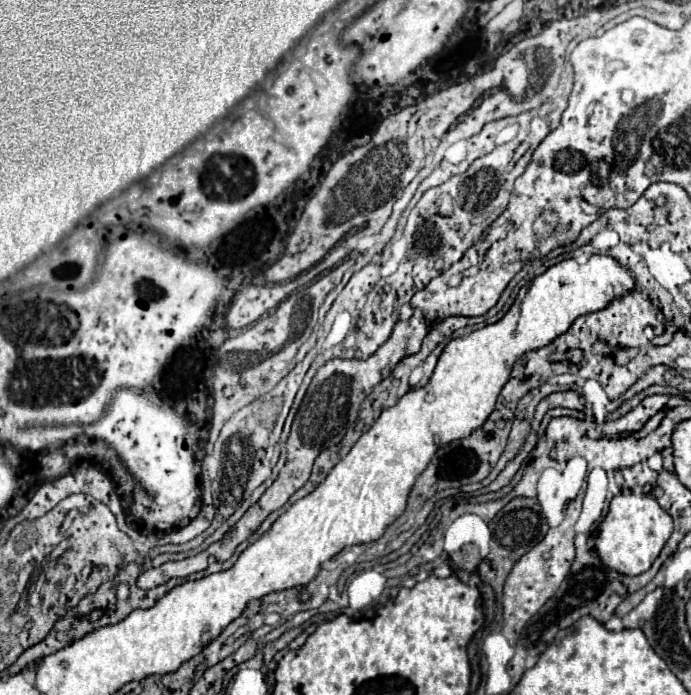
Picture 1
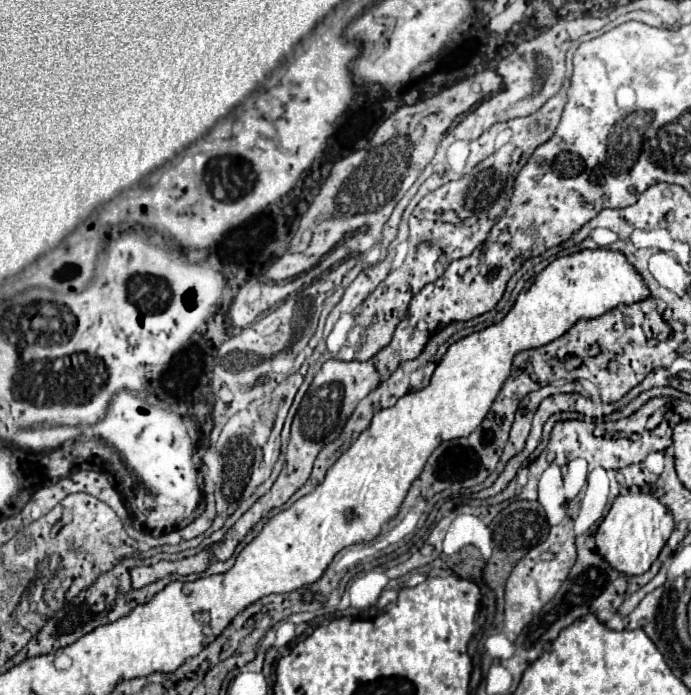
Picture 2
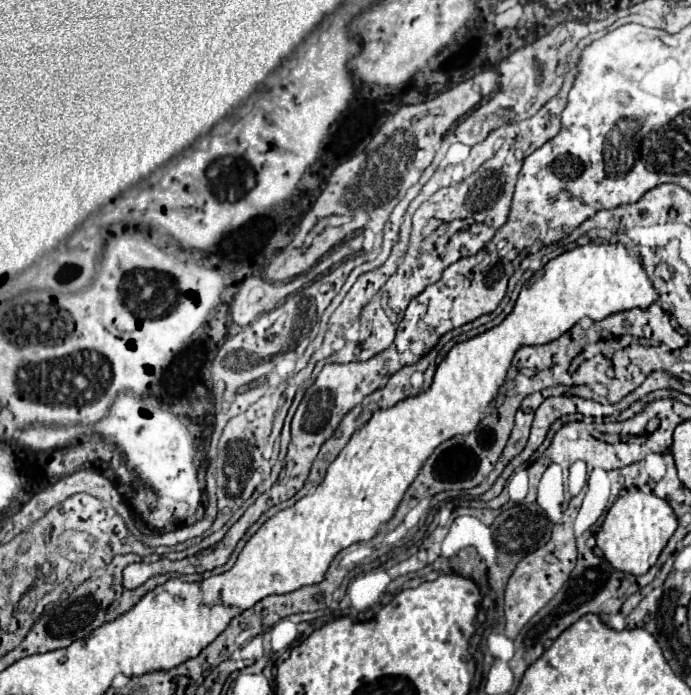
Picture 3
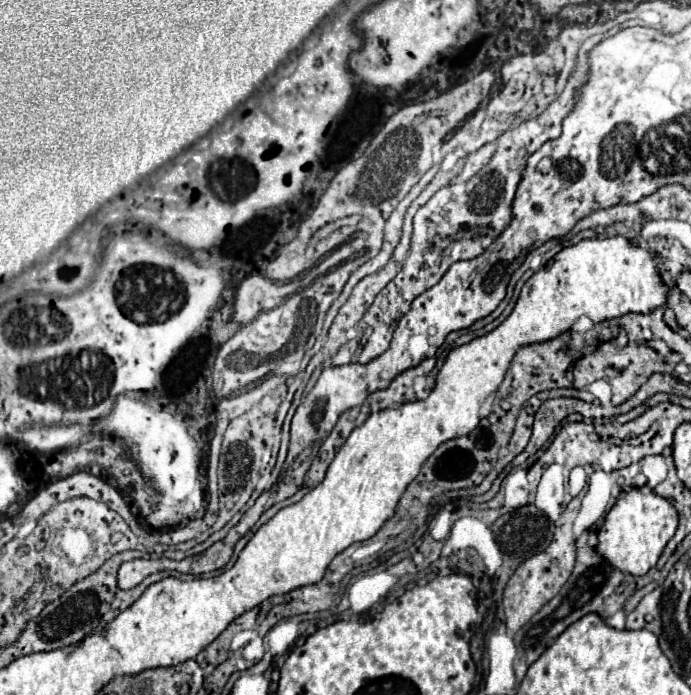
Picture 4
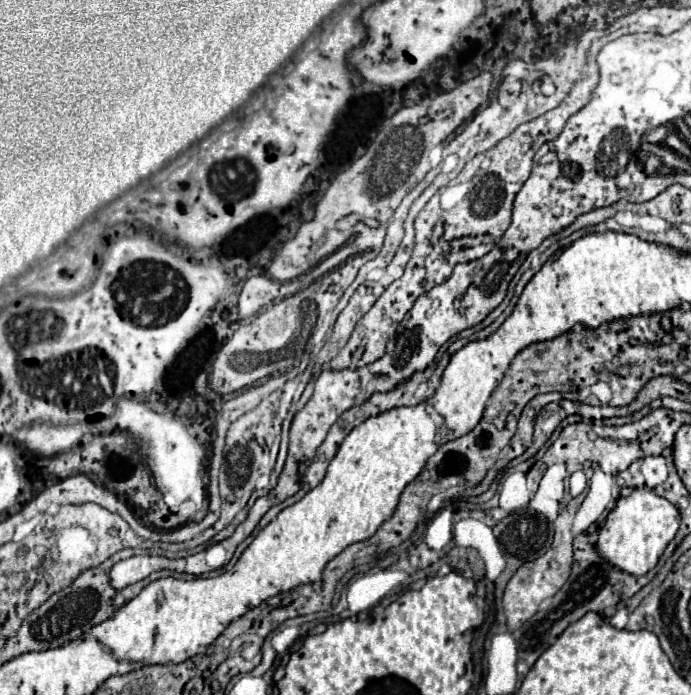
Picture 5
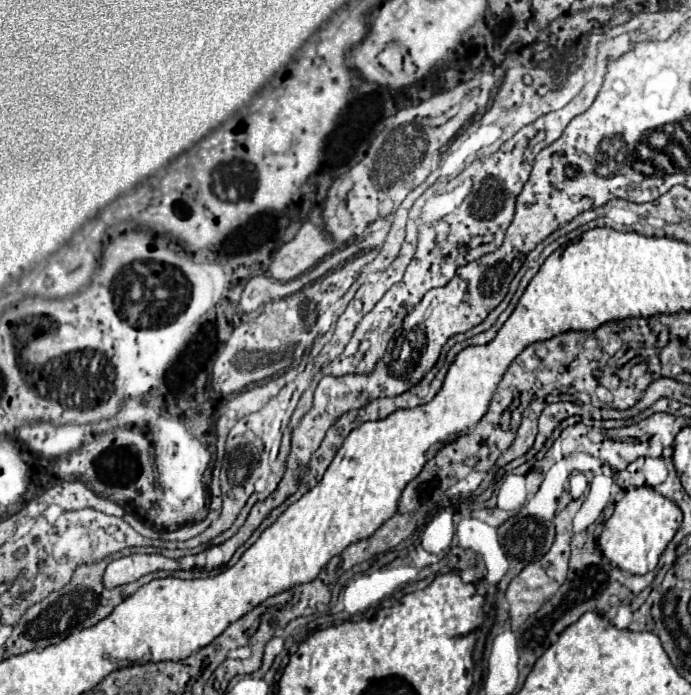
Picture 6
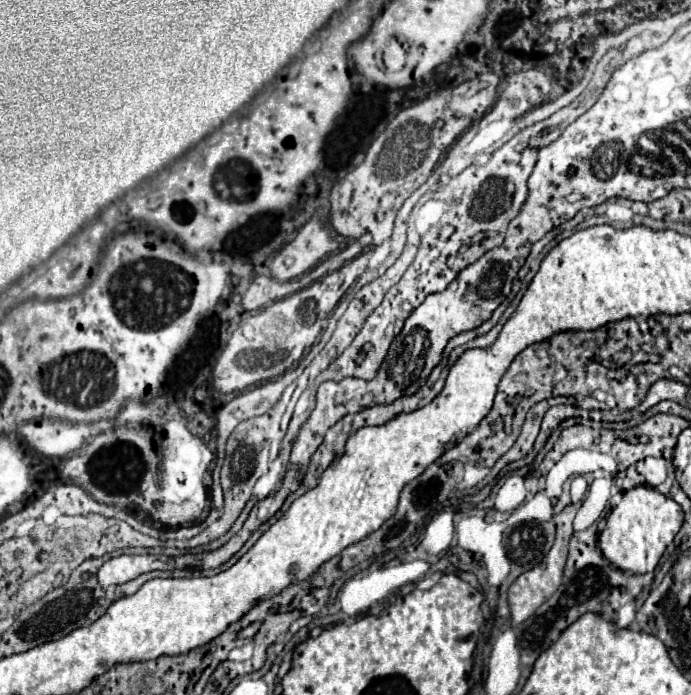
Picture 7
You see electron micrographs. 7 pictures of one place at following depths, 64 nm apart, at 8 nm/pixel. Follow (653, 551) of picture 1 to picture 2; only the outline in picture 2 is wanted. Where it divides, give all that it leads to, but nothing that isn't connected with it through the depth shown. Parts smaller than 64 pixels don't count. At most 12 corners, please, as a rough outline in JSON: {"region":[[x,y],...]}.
{"region":[[624,492],[596,530],[596,552],[644,574],[672,530],[656,496]]}

